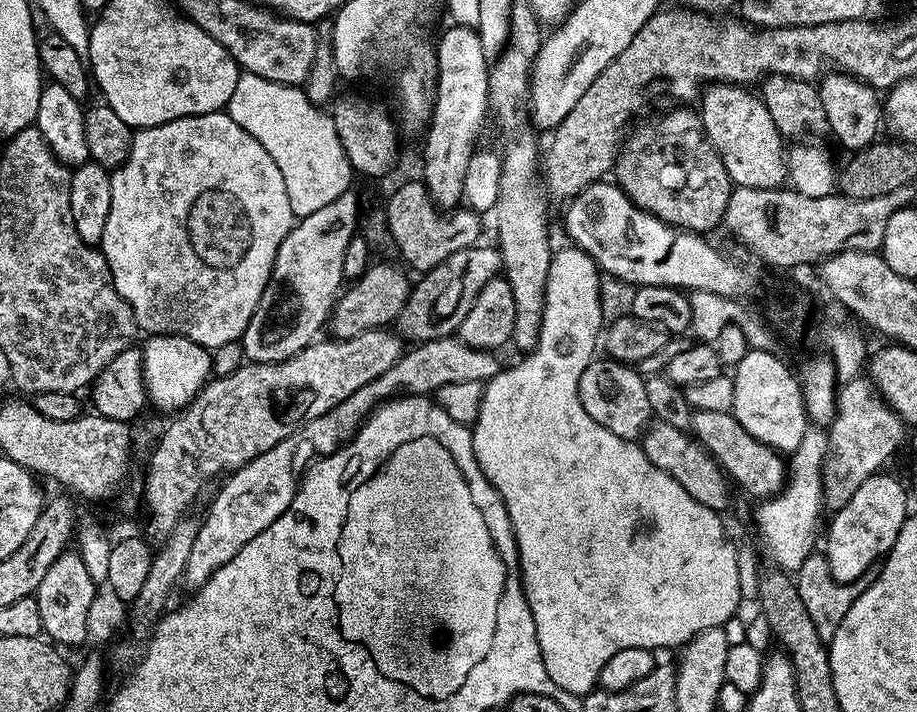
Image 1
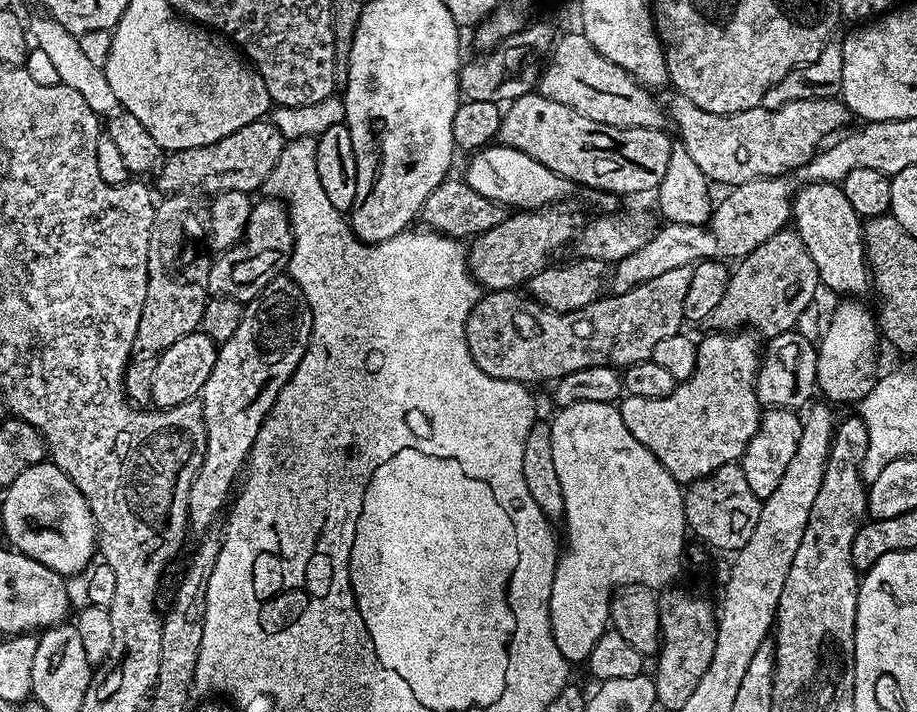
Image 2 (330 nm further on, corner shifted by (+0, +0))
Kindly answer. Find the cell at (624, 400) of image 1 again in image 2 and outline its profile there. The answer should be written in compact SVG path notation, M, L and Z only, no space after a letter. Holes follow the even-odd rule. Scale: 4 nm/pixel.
M748 330L709 331L707 335L696 345L696 369L691 378L679 381L669 396L653 400L628 396L618 404L626 430L681 486L706 478L718 466L737 463L754 438L762 415L754 387L762 355L758 344L756 348L757 337Z

